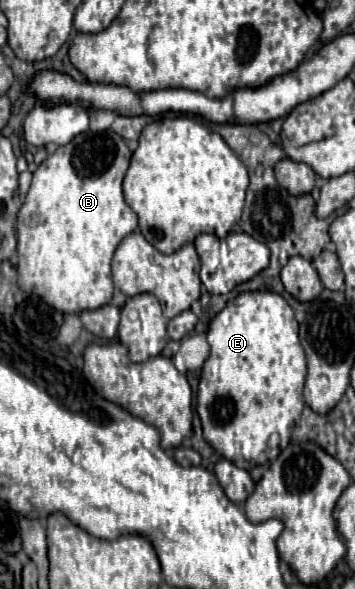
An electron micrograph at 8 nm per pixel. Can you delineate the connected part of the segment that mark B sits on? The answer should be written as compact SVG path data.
M113 130L107 132L83 132L79 134L73 142L69 142L67 146L59 146L51 156L47 156L41 166L33 172L33 180L31 180L31 188L27 192L27 198L17 214L17 232L19 232L19 246L17 246L17 284L21 290L25 292L33 292L39 298L43 298L49 306L57 308L59 312L83 312L83 310L93 310L99 308L103 304L111 302L111 294L113 294L113 280L111 280L111 256L117 248L117 244L131 234L133 230L137 230L137 214L129 208L129 204L123 198L123 190L121 190L121 182L123 176L129 168L131 162L131 150L127 148L127 142L115 134Z

